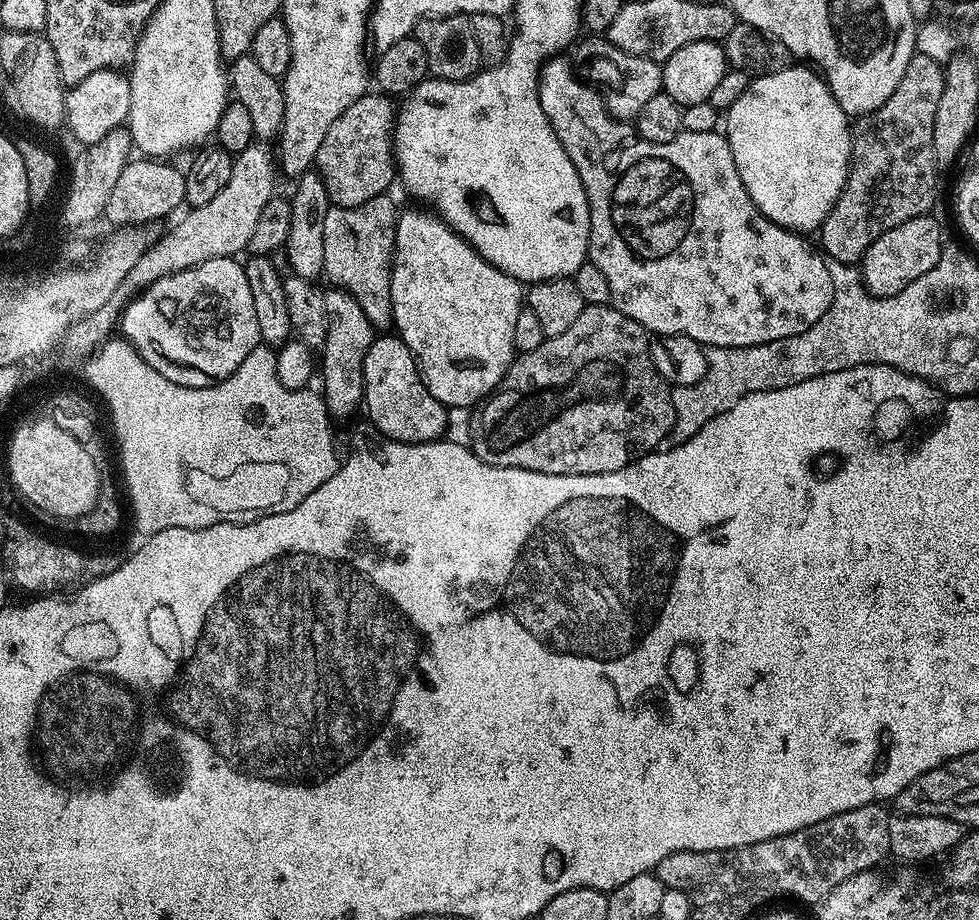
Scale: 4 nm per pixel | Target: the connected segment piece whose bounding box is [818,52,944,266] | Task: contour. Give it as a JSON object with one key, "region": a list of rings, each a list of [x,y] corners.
{"region":[[[916,52],[910,62],[906,62],[906,74],[902,74],[902,82],[898,82],[894,94],[890,94],[878,110],[868,112],[851,125],[852,157],[848,163],[848,177],[842,194],[818,229],[819,247],[829,261],[859,265],[869,246],[886,234],[886,230],[894,230],[894,226],[902,226],[902,222],[910,222],[910,218],[927,216],[933,211],[938,171],[934,154],[934,114],[938,114],[938,98],[942,98],[943,85],[942,64]]]}

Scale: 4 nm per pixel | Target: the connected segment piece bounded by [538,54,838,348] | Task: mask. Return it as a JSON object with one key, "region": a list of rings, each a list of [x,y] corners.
{"region":[[[557,54],[545,60],[540,68],[538,82],[538,98],[542,102],[542,110],[554,130],[558,134],[558,142],[566,154],[570,154],[570,162],[574,162],[574,170],[578,170],[578,178],[582,178],[582,186],[586,190],[586,198],[590,206],[590,238],[588,239],[588,260],[602,270],[607,279],[612,295],[611,303],[622,314],[634,318],[643,326],[645,332],[657,336],[682,334],[686,338],[694,338],[708,348],[749,348],[759,344],[768,344],[776,339],[790,338],[810,330],[824,319],[834,304],[838,288],[832,285],[832,272],[829,261],[822,255],[821,249],[812,244],[807,235],[793,232],[791,228],[778,226],[766,214],[758,210],[758,206],[750,198],[742,178],[738,174],[738,166],[734,166],[734,154],[728,145],[727,135],[719,131],[708,133],[690,133],[682,131],[670,142],[651,144],[636,132],[631,123],[615,120],[608,112],[599,92],[591,84],[585,84],[574,71],[571,59],[563,60]]]}

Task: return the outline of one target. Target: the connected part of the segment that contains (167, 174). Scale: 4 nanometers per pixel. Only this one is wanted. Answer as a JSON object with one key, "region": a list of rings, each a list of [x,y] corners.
{"region":[[[132,158],[122,170],[118,183],[114,185],[114,191],[111,192],[104,207],[103,219],[109,220],[112,226],[143,226],[142,224],[168,216],[176,207],[181,207],[184,204],[185,194],[184,172],[176,169],[172,162],[165,162],[160,158]]]}

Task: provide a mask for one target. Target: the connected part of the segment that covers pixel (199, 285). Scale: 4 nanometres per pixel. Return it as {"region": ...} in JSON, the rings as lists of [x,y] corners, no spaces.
{"region":[[[231,256],[210,258],[193,268],[162,277],[148,288],[136,293],[125,303],[118,321],[123,339],[127,340],[136,352],[162,378],[178,382],[178,386],[204,388],[209,382],[224,380],[242,362],[246,354],[260,343],[258,317],[254,315],[254,298],[250,295],[250,282],[246,282],[243,263]]]}

